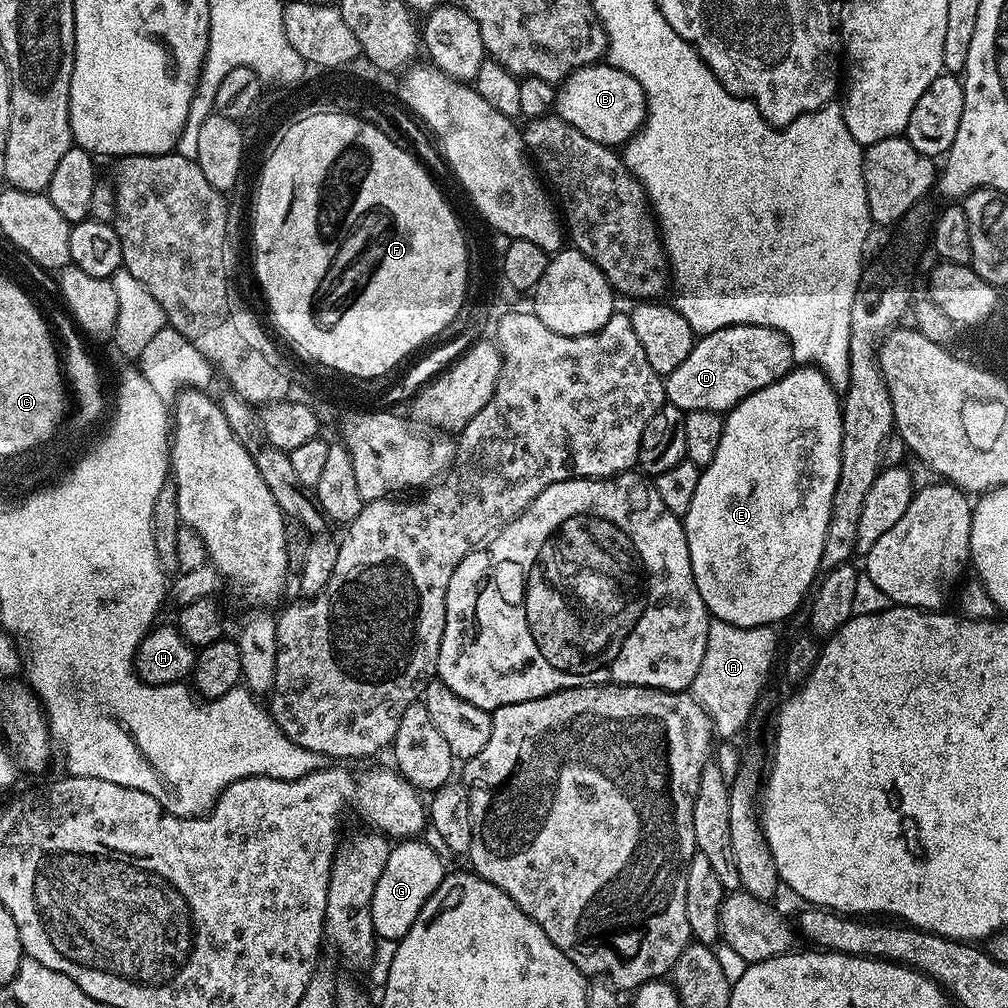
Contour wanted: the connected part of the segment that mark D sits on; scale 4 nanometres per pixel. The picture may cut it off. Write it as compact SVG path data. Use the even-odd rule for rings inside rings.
M753 324L714 328L710 334L697 339L690 354L686 354L686 359L667 376L664 382L664 395L667 403L678 406L686 414L694 410L710 410L724 414L750 394L770 386L775 380L782 379L787 372L792 371L793 367L792 343L775 328Z

